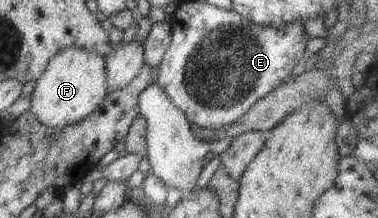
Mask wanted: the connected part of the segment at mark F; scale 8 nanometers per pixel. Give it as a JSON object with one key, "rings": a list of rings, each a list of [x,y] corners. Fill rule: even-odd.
{"rings":[[[68,47],[56,53],[36,81],[31,94],[30,112],[41,125],[51,129],[63,128],[91,115],[103,101],[108,91],[104,56],[93,50]]]}

